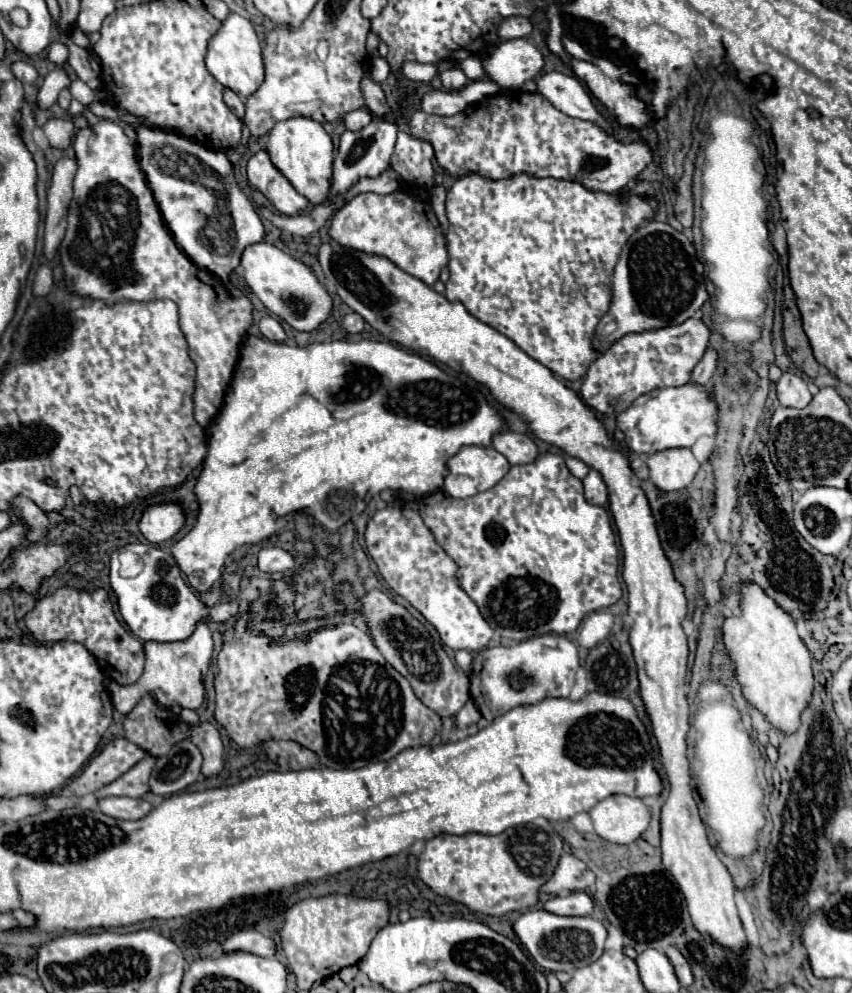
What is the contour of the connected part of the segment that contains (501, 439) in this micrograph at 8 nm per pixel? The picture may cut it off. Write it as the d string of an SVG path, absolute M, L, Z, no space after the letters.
M497 432L491 446L499 450L511 464L527 464L537 456L537 446L533 438L519 432Z

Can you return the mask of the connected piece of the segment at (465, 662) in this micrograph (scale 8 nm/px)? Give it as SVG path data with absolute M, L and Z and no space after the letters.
M457 650L455 652L455 662L457 666L469 676L471 674L471 668L473 668L473 654L469 654L467 650Z

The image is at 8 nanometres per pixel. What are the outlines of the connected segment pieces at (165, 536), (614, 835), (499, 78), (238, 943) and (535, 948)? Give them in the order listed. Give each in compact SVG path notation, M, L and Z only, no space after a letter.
M165 502L165 504L151 504L143 510L139 520L141 534L151 544L165 544L169 542L185 524L185 510L181 502Z
M609 796L601 800L589 812L595 832L613 844L631 844L635 842L649 826L651 812L639 800L631 796Z
M517 38L517 40L507 40L507 42L501 42L497 48L491 50L491 54L483 60L483 68L485 72L491 76L491 80L495 80L499 86L503 88L521 88L525 80L533 80L541 68L543 68L543 56L541 52L529 42L529 40L523 40L523 38Z
M241 930L231 934L231 938L225 940L223 944L223 952L249 952L255 956L263 956L263 958L273 958L275 954L275 942L267 936L263 936L257 930Z
M529 910L521 914L513 922L513 932L527 948L527 952L533 956L533 960L551 972L557 972L557 970L573 972L577 968L593 964L601 956L605 936L607 936L605 926L591 916L583 916L583 918L557 916L547 910Z

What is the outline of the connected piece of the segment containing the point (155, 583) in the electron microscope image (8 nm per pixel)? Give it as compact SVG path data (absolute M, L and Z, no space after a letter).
M127 544L125 550L137 554L143 560L143 570L135 578L123 578L119 574L119 554L111 556L111 588L117 594L117 604L123 620L131 628L131 632L149 642L181 642L187 640L199 622L217 622L223 624L231 616L237 614L237 602L223 602L217 606L205 606L197 594L185 584L181 572L173 560L173 556L151 544Z

